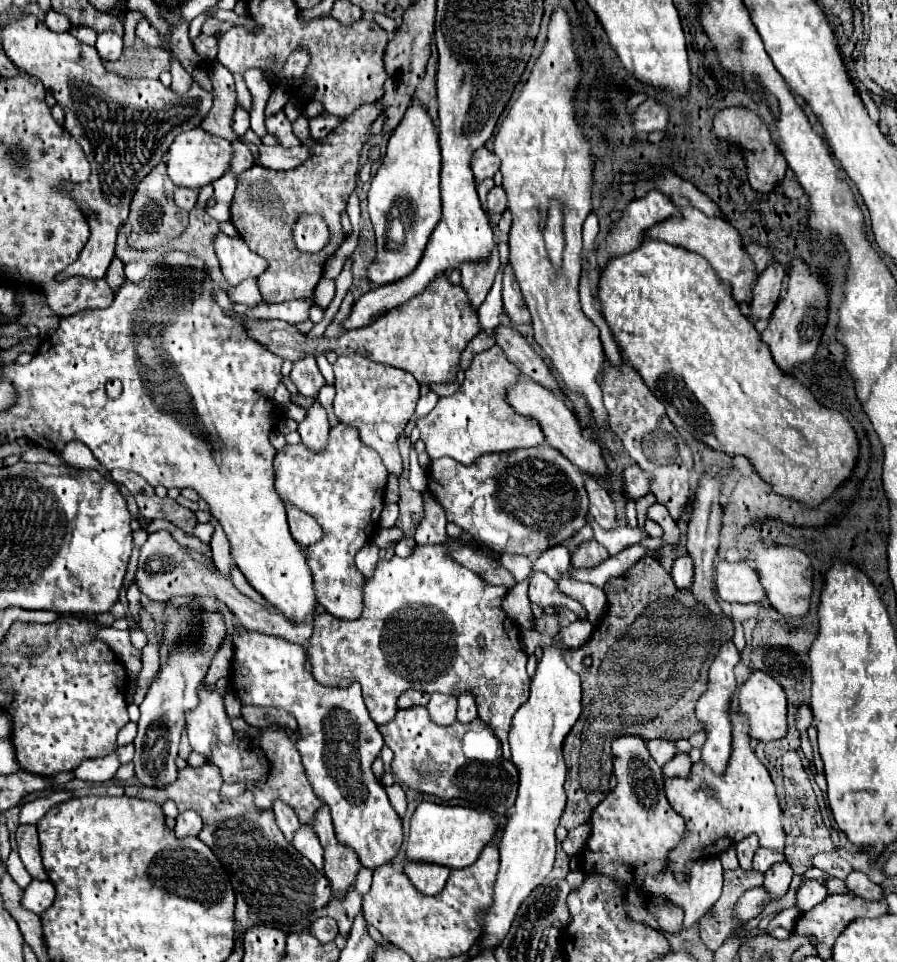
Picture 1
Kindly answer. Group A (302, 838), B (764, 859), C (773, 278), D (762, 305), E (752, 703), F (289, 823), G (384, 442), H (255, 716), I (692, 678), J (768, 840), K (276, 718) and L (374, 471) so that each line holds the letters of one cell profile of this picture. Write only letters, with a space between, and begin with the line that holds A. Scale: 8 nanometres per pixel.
A
B
C D
E
F
G
H K
I
J
L

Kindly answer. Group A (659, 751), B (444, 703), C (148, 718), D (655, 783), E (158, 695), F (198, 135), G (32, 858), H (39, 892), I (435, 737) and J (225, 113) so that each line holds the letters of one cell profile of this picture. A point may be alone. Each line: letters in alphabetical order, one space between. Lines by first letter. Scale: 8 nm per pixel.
A
B
C E
D
F
G
H
I
J

